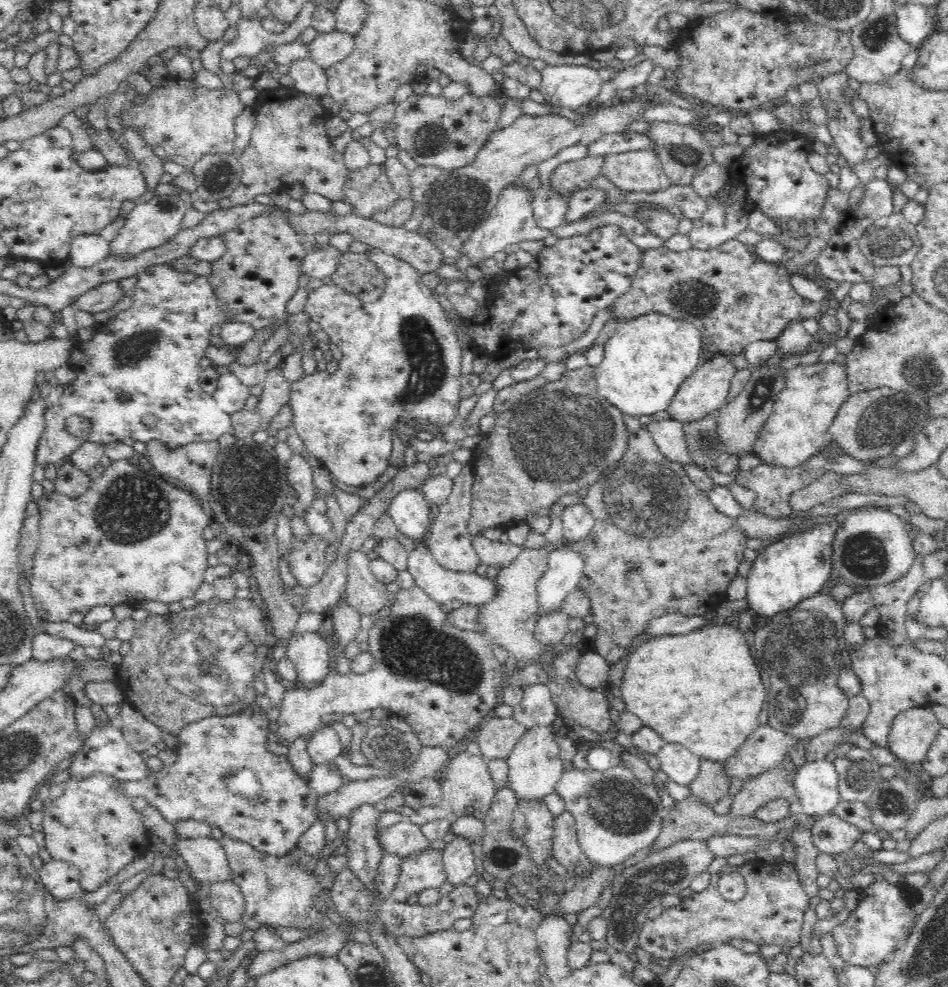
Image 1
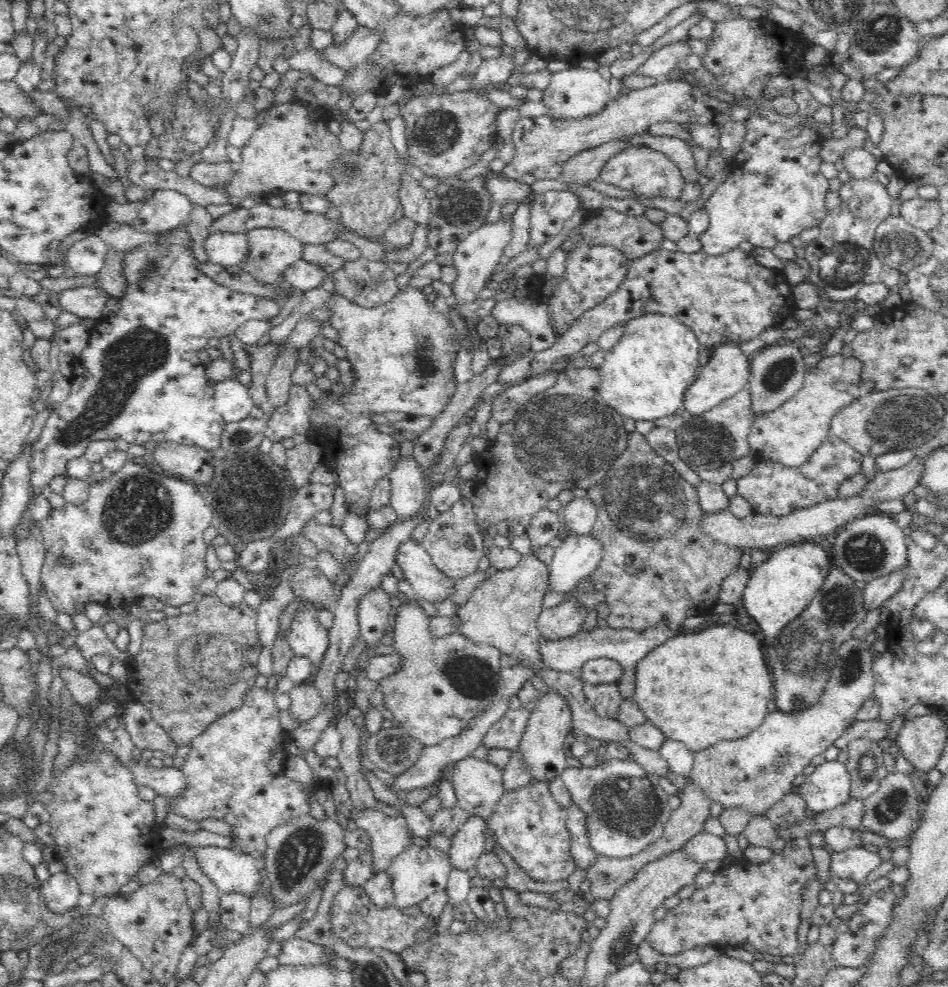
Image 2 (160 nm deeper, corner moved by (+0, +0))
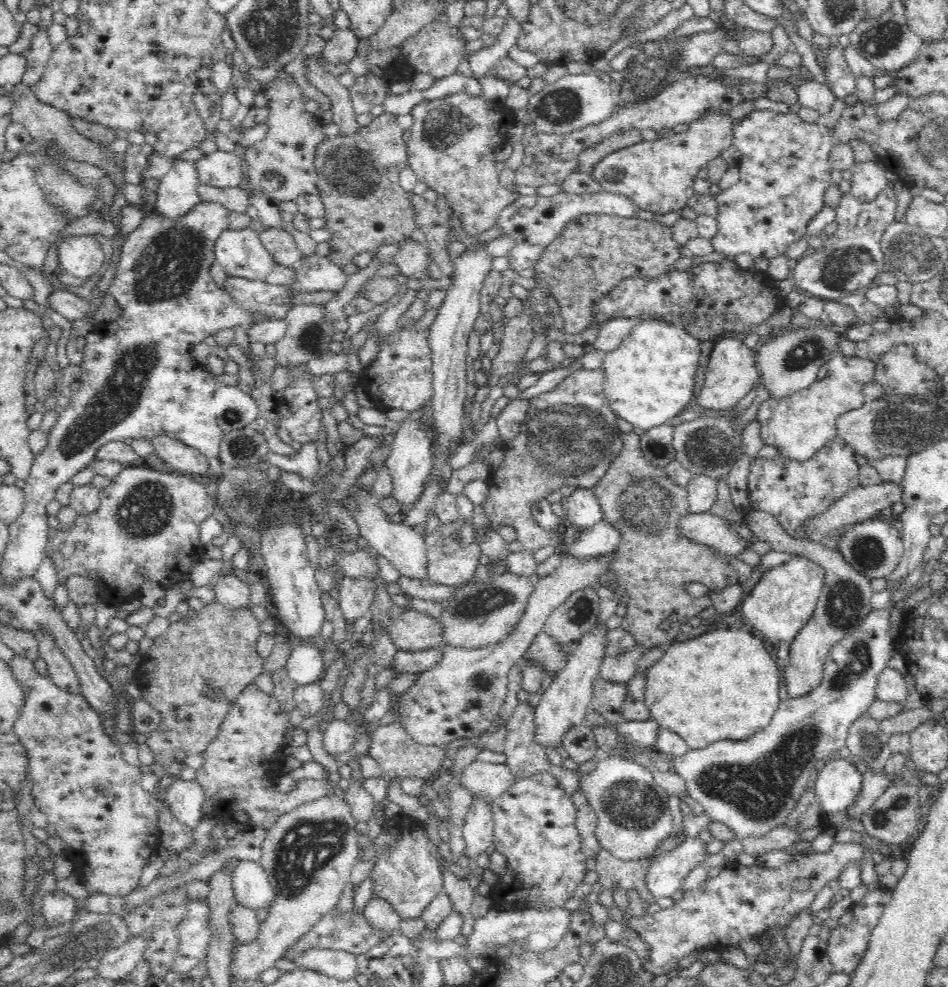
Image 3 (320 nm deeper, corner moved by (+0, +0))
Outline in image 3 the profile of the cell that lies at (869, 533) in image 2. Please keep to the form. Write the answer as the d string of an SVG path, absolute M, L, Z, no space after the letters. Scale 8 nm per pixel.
M883 517L873 518L852 525L842 531L837 550L850 567L866 579L884 578L896 569L896 564L903 556L905 547L898 524Z

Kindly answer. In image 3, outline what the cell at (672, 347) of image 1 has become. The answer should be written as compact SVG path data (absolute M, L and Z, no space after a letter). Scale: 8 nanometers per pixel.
M642 321L632 327L622 339L618 348L606 353L601 366L604 371L603 394L612 409L620 418L624 418L641 429L669 424L670 419L686 409L694 392L694 376L698 371L700 358L700 340L682 327L668 321Z

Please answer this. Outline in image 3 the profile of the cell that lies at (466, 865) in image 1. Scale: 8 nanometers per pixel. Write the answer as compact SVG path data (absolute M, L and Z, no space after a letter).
M473 800L470 805L470 810L466 815L466 822L463 828L464 839L464 856L468 860L477 860L477 856L485 852L486 848L493 844L493 831L494 819L490 814L490 806L486 805L482 800Z

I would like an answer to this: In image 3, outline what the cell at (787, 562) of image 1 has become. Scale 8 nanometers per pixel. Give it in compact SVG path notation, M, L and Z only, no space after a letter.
M802 554L788 556L783 564L762 572L760 580L742 600L742 612L748 628L760 630L766 643L770 642L776 652L776 664L782 668L787 664L788 650L802 624L806 624L814 612L819 594L825 586L824 568Z

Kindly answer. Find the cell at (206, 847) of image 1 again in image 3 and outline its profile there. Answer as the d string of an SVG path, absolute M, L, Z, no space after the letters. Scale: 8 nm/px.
M230 861L223 866L224 870L230 867L230 883L237 902L254 910L271 904L272 887L259 861Z

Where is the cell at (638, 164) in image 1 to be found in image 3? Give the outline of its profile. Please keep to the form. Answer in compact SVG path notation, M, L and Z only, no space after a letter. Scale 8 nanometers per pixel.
M714 114L689 124L690 130L686 132L643 140L609 154L594 168L592 177L605 191L624 195L642 210L666 213L684 208L695 192L693 179L700 169L707 165L710 158L733 145L733 122L729 116Z

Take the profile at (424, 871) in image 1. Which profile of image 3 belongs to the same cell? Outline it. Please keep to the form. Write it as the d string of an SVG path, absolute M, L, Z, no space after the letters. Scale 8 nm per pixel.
M404 820L408 822L410 830L402 830L402 835L389 849L378 854L370 875L374 879L373 890L389 900L401 918L412 918L420 916L428 902L444 891L443 872L438 861L438 848L430 841L424 828L414 826L414 820Z

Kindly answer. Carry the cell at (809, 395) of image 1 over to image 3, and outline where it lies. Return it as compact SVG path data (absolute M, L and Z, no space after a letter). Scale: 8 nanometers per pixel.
M836 350L827 359L821 376L814 381L814 384L789 399L774 400L774 402L767 399L757 406L755 420L760 424L758 435L762 439L762 446L776 448L784 459L800 463L810 460L837 435L836 418L864 404L860 387L864 382L873 380L875 368L876 365L872 361L860 358L858 355L846 356L842 351Z

